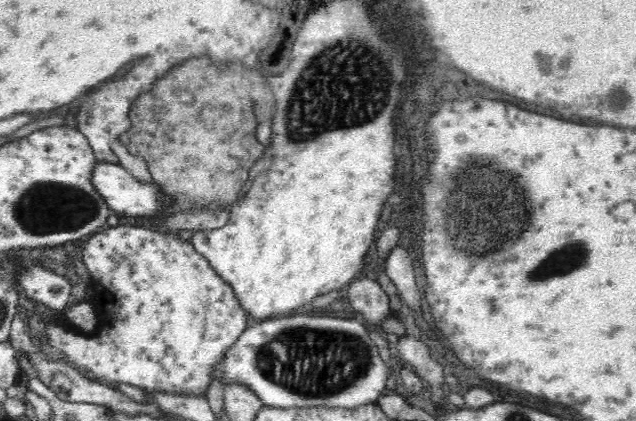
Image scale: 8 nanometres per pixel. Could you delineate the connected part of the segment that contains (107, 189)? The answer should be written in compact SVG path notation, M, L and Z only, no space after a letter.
M99 161L92 174L92 185L100 193L100 196L106 200L108 208L117 215L130 217L143 215L160 216L166 215L166 213L177 207L164 199L164 195L160 192L158 185L140 182L138 178L134 178L122 165L106 164Z

